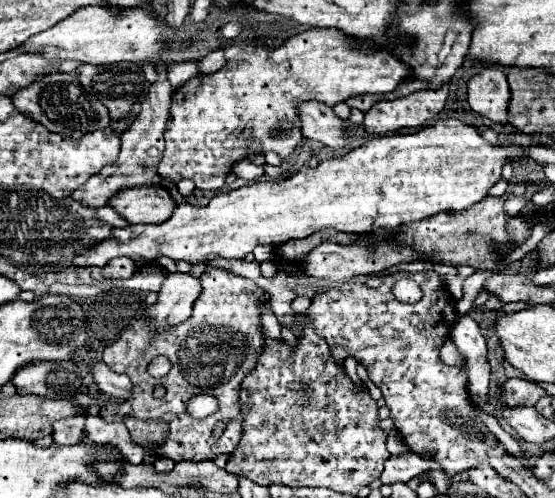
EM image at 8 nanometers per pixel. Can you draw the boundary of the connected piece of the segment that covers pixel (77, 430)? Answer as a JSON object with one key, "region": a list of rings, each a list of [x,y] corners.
{"region":[[[86,414],[74,416],[70,420],[60,420],[58,424],[54,424],[54,442],[56,444],[78,444],[84,438],[84,424],[86,424]]]}

